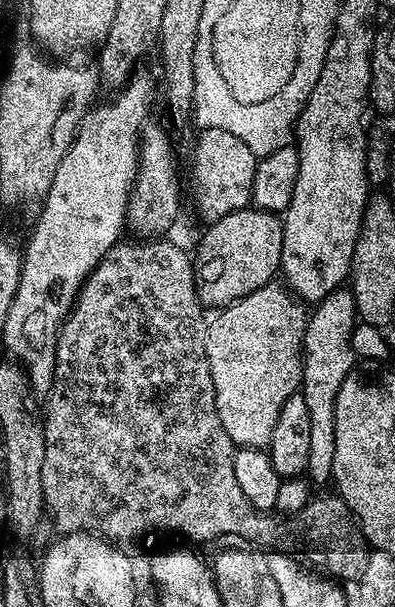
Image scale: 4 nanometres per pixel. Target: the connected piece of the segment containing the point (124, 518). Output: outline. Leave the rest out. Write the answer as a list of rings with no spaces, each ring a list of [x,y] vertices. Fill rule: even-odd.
[[[120,240],[93,268],[93,272],[83,281],[79,294],[75,297],[75,305],[63,321],[59,330],[59,339],[55,349],[55,371],[51,393],[46,395],[47,414],[42,419],[45,436],[45,460],[42,462],[42,487],[44,488],[44,504],[49,514],[55,517],[55,526],[60,535],[97,534],[104,540],[115,544],[131,542],[151,529],[176,530],[184,534],[191,542],[211,542],[214,538],[244,538],[252,547],[264,546],[264,551],[276,554],[289,554],[304,563],[310,564],[316,571],[344,583],[358,583],[361,572],[365,572],[365,564],[369,561],[371,550],[367,538],[361,532],[359,522],[352,514],[345,500],[338,496],[332,498],[312,497],[310,504],[301,508],[301,512],[287,517],[258,510],[245,500],[245,492],[237,484],[237,476],[233,473],[233,456],[236,444],[229,440],[229,432],[221,428],[221,416],[217,416],[213,376],[209,372],[209,360],[205,352],[205,336],[208,319],[203,318],[205,307],[195,291],[195,271],[190,253],[178,250],[167,240]]]

